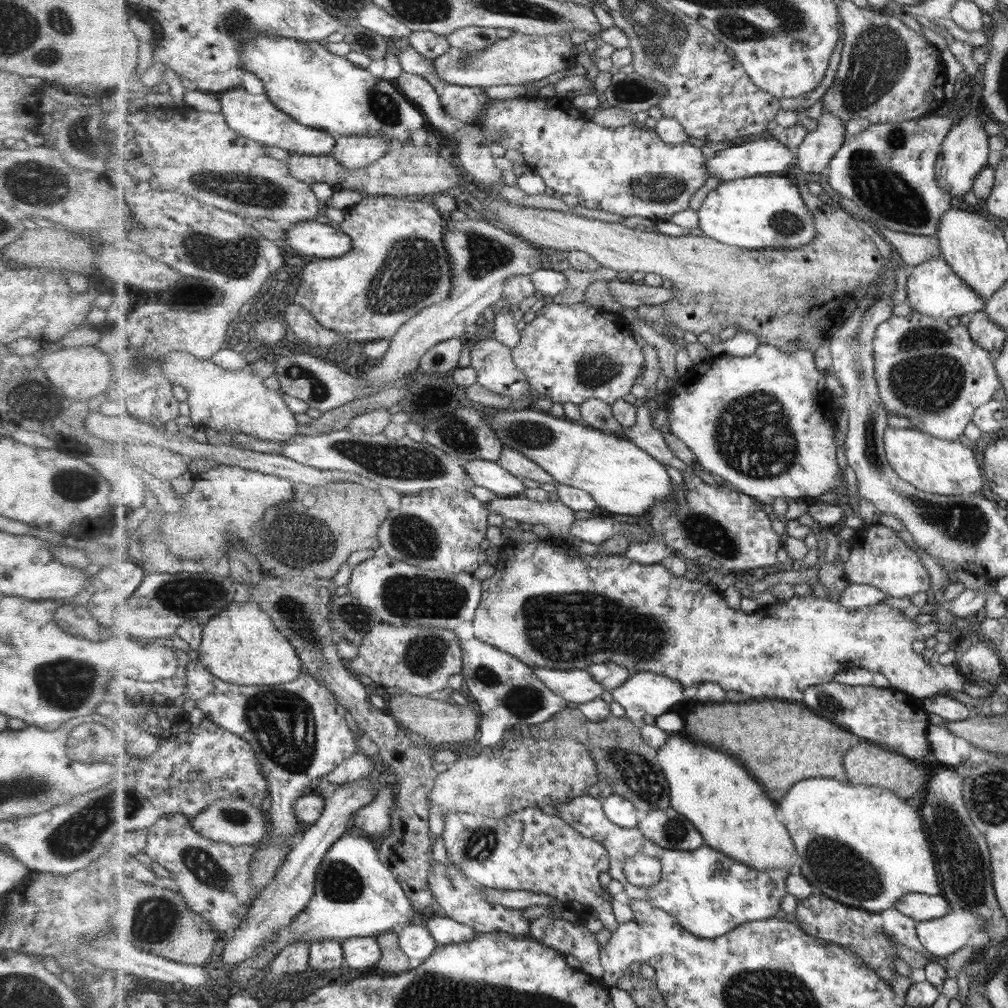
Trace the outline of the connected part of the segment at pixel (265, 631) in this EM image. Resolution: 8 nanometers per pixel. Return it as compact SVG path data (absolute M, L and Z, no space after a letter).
M253 600L233 602L204 625L203 640L197 651L211 674L239 686L285 684L297 680L305 670L293 643L277 630L271 616Z

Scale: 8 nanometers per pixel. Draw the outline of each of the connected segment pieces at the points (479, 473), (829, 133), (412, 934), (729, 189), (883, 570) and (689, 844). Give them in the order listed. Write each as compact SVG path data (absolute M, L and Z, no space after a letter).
M475 459L466 462L464 466L474 484L488 488L497 497L523 496L523 492L527 489L521 479L513 477L499 463Z
M823 112L817 128L795 150L795 165L806 172L823 172L845 144L845 121Z
M424 923L416 926L408 924L399 931L401 950L414 964L427 960L435 954L439 943L433 939L431 931L424 926Z
M785 174L762 175L720 182L698 209L703 234L744 249L797 248L816 239L814 211L805 206L797 183Z
M878 522L864 526L852 541L850 552L844 569L851 583L875 586L893 598L909 599L920 592L930 592L931 576L921 561L919 551L907 546L894 529Z
M672 806L647 813L638 828L649 841L669 850L694 851L705 845L695 824Z

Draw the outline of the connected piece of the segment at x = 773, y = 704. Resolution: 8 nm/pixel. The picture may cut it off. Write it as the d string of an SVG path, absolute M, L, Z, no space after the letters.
M777 699L749 704L703 704L684 717L687 718L684 732L691 739L717 746L739 758L773 800L781 800L791 786L805 778L833 778L849 783L844 754L860 739L803 704Z

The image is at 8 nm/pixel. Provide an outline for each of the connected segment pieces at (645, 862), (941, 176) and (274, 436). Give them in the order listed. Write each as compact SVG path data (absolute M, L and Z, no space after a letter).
M636 854L625 863L624 874L635 886L653 886L661 882L664 866L660 858Z
M975 109L954 125L948 138L944 141L942 155L936 162L936 177L939 186L952 196L963 197L974 187L976 178L987 167L991 136L985 132L984 114Z
M183 351L171 353L165 357L165 361L161 363L161 370L165 377L169 377L174 385L181 385L188 392L187 404L190 410L190 417L194 424L199 424L207 431L213 430L237 430L243 434L250 434L263 440L276 440L284 442L292 439L298 434L300 422L296 419L296 414L289 410L289 406L285 404L285 400L281 398L283 391L269 390L263 379L254 376L249 365L241 371L229 372L221 366L215 365L213 361L203 361L190 353Z

